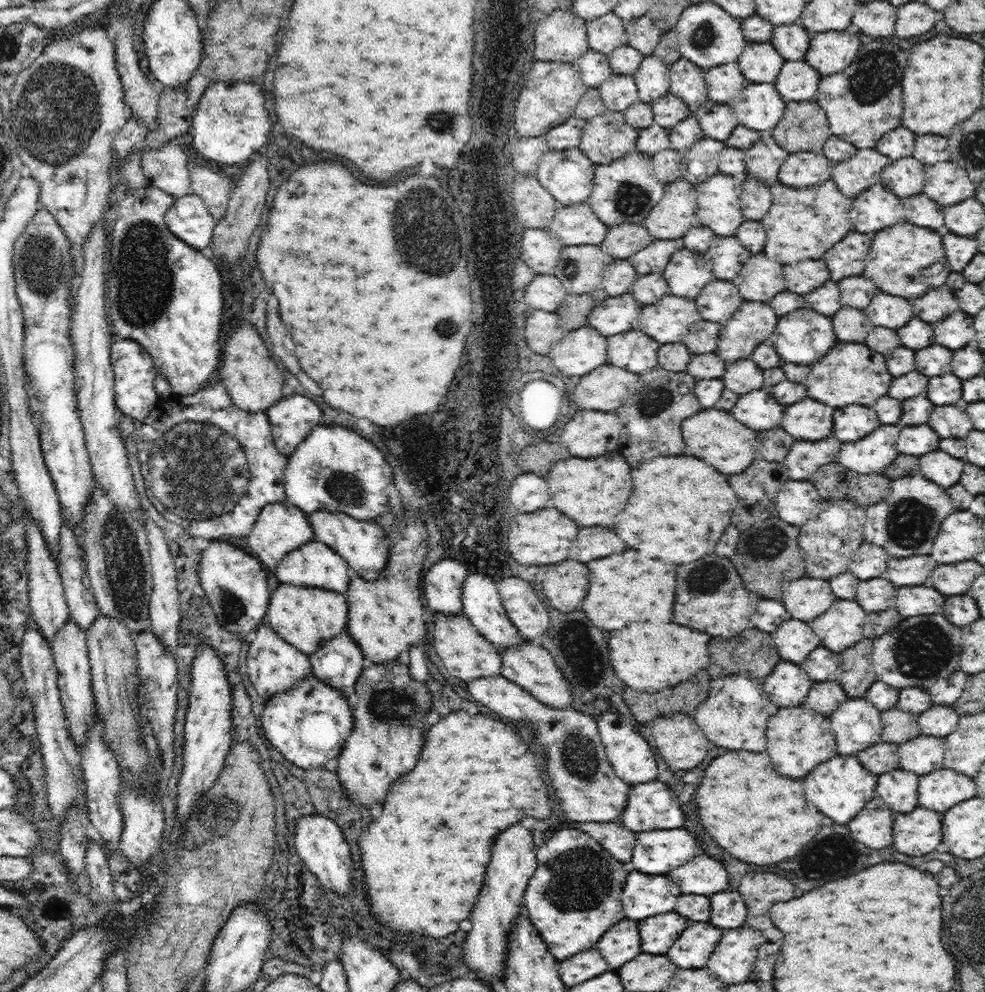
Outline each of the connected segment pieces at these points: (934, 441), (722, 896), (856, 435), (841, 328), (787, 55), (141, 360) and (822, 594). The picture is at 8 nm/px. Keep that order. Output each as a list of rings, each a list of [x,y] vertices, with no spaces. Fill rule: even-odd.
[[[928,424],[924,426],[902,426],[898,437],[898,452],[903,455],[921,457],[939,448],[941,438]]]
[[[718,892],[710,898],[712,918],[710,922],[720,928],[738,928],[746,920],[746,904],[738,892]]]
[[[850,404],[834,412],[833,434],[840,442],[856,442],[876,430],[878,424],[878,416],[872,408]]]
[[[840,308],[834,316],[834,330],[842,342],[864,342],[864,338],[874,330],[872,322],[856,308]]]
[[[798,18],[787,25],[774,27],[771,43],[784,60],[803,60],[812,33],[808,32]]]
[[[121,339],[111,345],[111,361],[115,374],[115,403],[118,411],[141,423],[161,399],[155,391],[158,370],[153,358],[135,340]]]
[[[798,578],[783,591],[783,605],[792,619],[812,620],[828,611],[837,600],[828,580]]]

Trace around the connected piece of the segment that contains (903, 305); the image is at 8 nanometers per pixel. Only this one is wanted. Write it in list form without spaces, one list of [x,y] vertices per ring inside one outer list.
[[[880,292],[872,298],[872,304],[864,308],[864,312],[876,326],[902,328],[912,318],[912,304],[900,296]]]

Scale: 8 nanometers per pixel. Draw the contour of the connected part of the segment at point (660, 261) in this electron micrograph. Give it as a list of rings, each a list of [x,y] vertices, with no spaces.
[[[653,239],[646,248],[639,250],[629,260],[638,277],[644,274],[663,273],[670,257],[676,251],[674,240]]]

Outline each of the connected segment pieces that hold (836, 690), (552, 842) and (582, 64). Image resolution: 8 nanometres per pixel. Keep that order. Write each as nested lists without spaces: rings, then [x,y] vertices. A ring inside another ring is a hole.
[[[837,677],[816,681],[805,700],[807,709],[824,715],[831,715],[846,699],[844,688]]]
[[[579,829],[560,830],[550,840],[543,841],[544,846],[537,850],[537,869],[529,880],[523,904],[528,908],[532,924],[559,962],[566,960],[568,954],[590,950],[592,942],[600,940],[608,926],[624,918],[620,894],[628,868],[600,842]],[[542,896],[558,902],[538,902]]]
[[[589,48],[576,62],[582,83],[588,88],[599,88],[611,73],[609,57]]]

